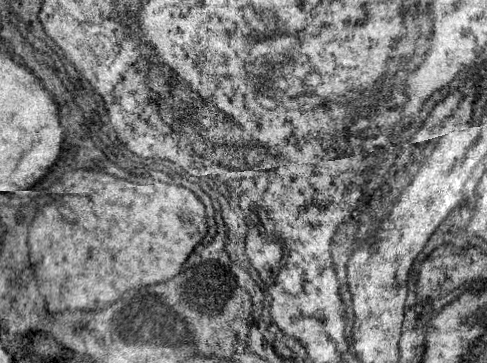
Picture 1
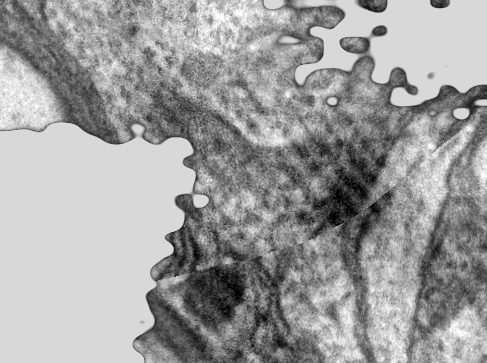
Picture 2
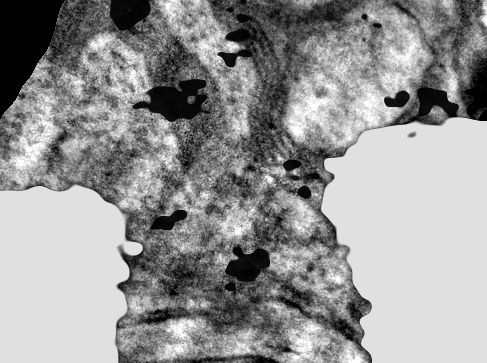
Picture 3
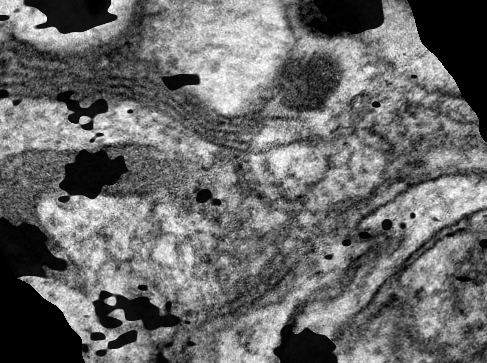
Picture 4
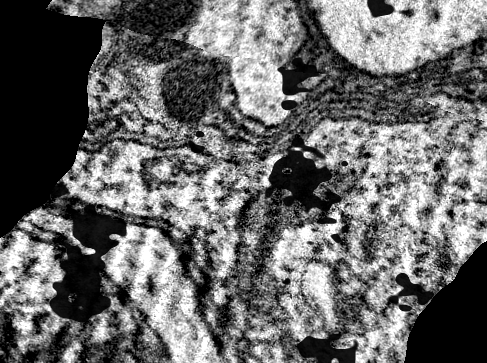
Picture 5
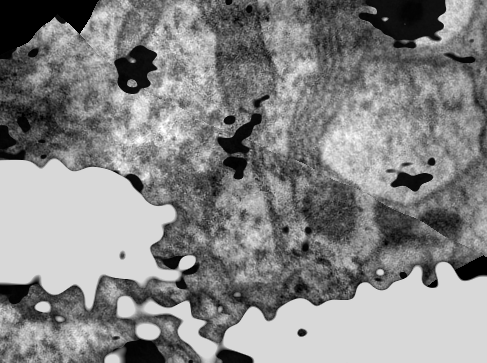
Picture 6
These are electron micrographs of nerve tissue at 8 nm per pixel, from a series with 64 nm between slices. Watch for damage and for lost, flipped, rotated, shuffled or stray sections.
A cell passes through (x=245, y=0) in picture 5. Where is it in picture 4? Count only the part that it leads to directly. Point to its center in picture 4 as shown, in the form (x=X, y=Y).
(x=210, y=29)

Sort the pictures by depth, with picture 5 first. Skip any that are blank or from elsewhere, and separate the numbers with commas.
5, 2, 1, 3, 4, 6

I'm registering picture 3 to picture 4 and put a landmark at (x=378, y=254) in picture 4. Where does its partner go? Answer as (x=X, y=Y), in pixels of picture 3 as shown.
(x=260, y=335)

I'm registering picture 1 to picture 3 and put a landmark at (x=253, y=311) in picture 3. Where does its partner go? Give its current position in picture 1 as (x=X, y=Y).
(x=371, y=248)

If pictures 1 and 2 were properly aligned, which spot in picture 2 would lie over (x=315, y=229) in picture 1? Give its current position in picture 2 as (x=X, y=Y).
(x=288, y=239)

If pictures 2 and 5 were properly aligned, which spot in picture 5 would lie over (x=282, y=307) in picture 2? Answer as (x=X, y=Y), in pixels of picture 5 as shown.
(x=143, y=145)

